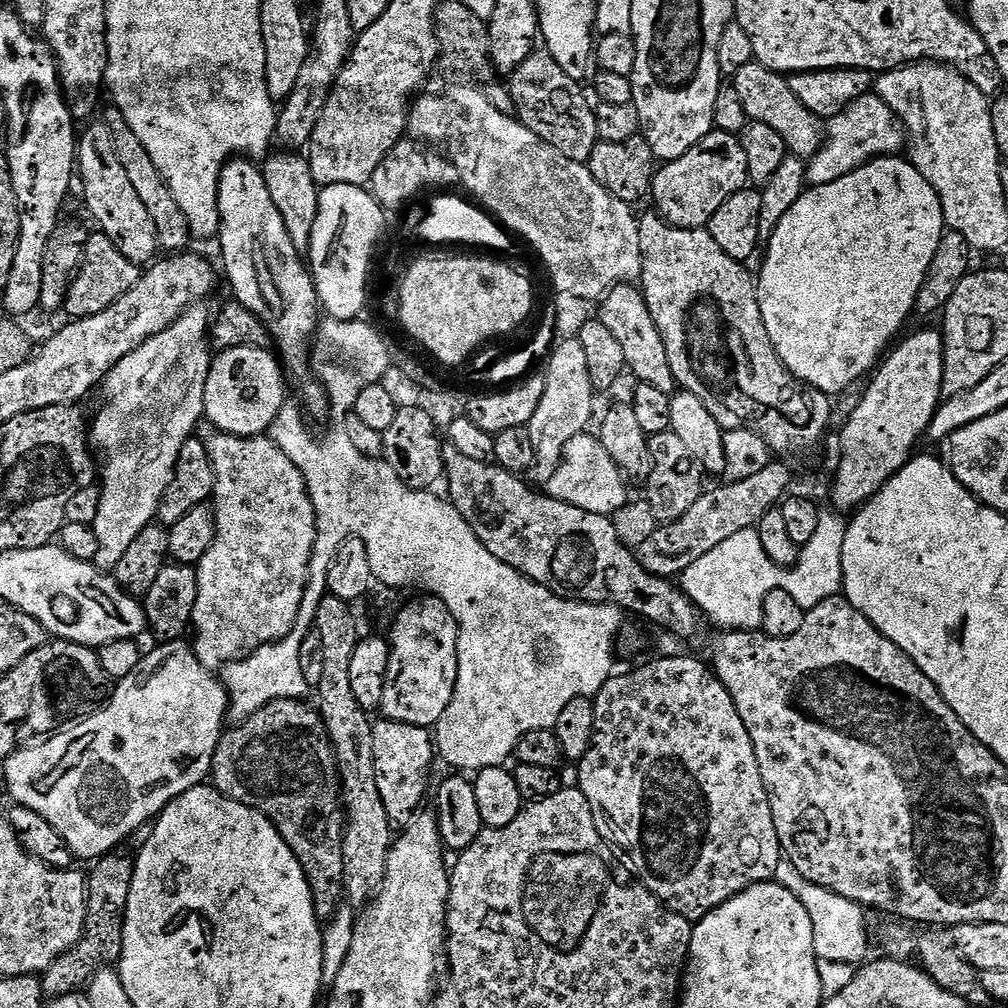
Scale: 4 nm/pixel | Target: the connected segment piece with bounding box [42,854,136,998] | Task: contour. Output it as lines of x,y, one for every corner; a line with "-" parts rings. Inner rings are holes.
109,854
91,865
92,873
86,876
88,909
82,938
62,958
58,958
42,974
45,997
51,998
87,989
98,970
119,965
122,954
122,934
130,886
136,869
133,857

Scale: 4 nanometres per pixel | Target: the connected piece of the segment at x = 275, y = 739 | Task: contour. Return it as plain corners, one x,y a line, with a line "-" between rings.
275,700
232,727
221,735
216,747
210,773
211,787
217,788
226,798
242,802
242,806
250,806
270,818
286,846
294,850
294,858
298,858
310,882
316,916
321,922
331,921
344,896
342,842
346,817
342,811
340,768
336,765
324,719
313,705
311,708
304,700

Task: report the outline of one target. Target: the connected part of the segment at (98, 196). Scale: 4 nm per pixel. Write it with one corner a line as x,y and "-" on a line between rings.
103,122
91,124
87,125
89,128
85,132
83,129
79,133
76,153
78,180
79,183
80,180
84,183
84,204
88,207
89,214
96,219
95,227
104,232
106,238
110,238
110,242
114,242
114,246
118,246
118,250
122,250
122,254
126,254
126,258
130,258
130,262
141,266
151,265
161,251
158,230
154,228
154,218
150,218
146,205
138,198
129,176
126,175
126,169
123,168
122,162
118,158
118,150
114,147
114,134
110,130
110,126

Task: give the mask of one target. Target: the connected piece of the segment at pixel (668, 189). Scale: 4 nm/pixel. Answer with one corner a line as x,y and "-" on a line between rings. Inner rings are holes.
714,130
702,138
682,158
669,160
657,171
650,200
656,203
655,211
661,220
674,225
675,228
707,228
710,218
722,207
722,202
734,194
738,194
746,187
749,187
748,170
746,168
746,154
742,150
742,142
739,135
734,132
721,132

